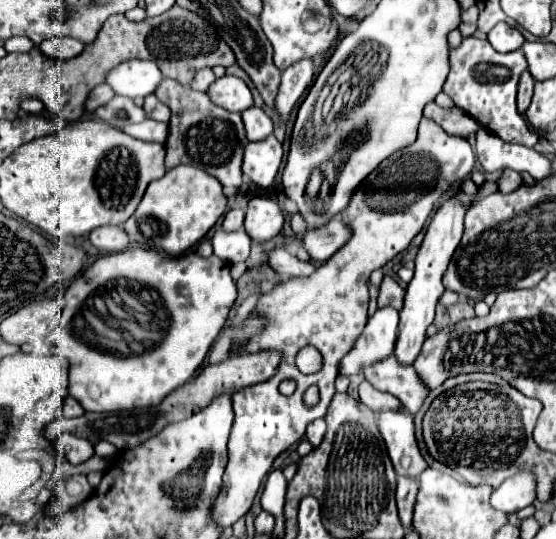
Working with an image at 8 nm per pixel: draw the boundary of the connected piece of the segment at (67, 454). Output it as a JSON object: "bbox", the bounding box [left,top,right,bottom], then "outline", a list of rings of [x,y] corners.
{"bbox":[53,433,93,465],"outline":[[[69,433],[61,435],[53,443],[53,447],[55,447],[57,455],[67,459],[71,465],[81,465],[93,457],[93,445],[87,439],[81,439],[81,437],[75,437]]]}

